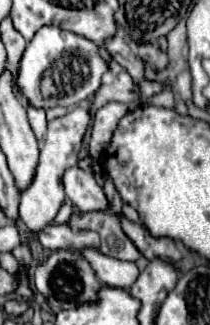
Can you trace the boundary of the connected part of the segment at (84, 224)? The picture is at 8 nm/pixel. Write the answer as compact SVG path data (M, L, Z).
M107 178L105 180L105 196L109 200L107 210L99 212L87 212L81 216L71 216L69 226L73 230L95 230L101 236L101 252L105 256L117 258L117 260L129 260L135 262L141 254L133 246L133 242L125 236L121 228L121 198L113 186L113 182Z

